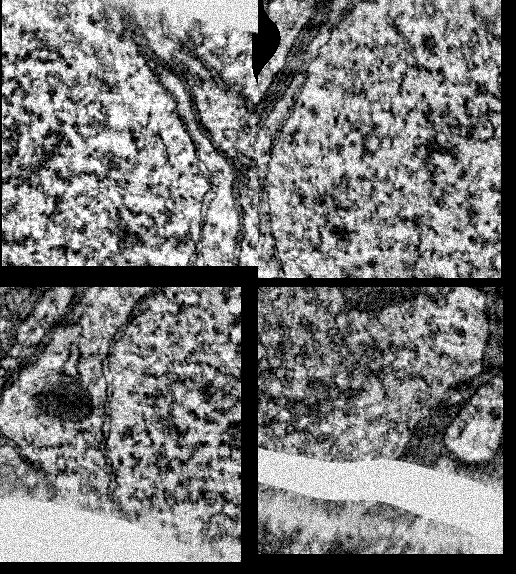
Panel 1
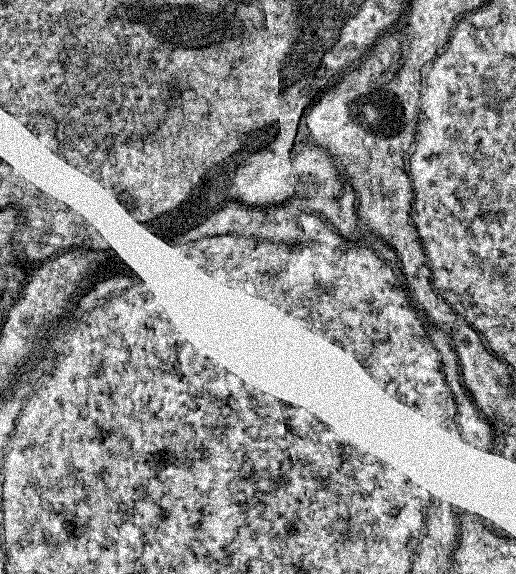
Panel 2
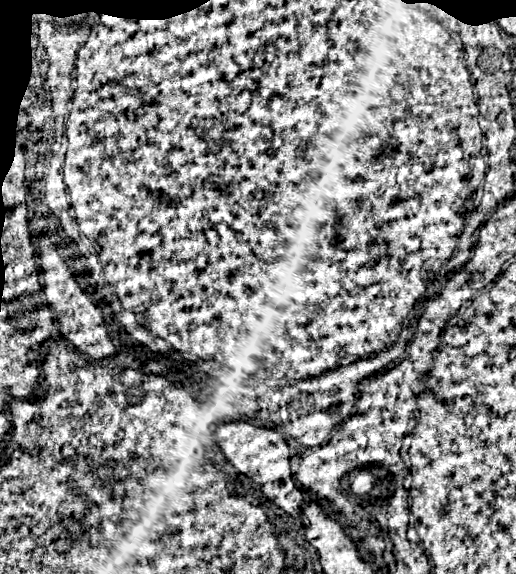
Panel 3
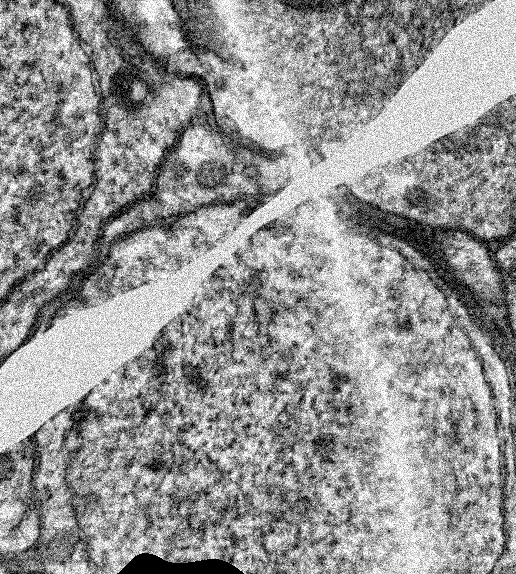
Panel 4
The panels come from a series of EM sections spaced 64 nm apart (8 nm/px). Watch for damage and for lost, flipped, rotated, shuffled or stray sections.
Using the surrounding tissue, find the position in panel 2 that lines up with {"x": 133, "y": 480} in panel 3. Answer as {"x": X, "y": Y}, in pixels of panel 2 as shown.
{"x": 130, "y": 116}

